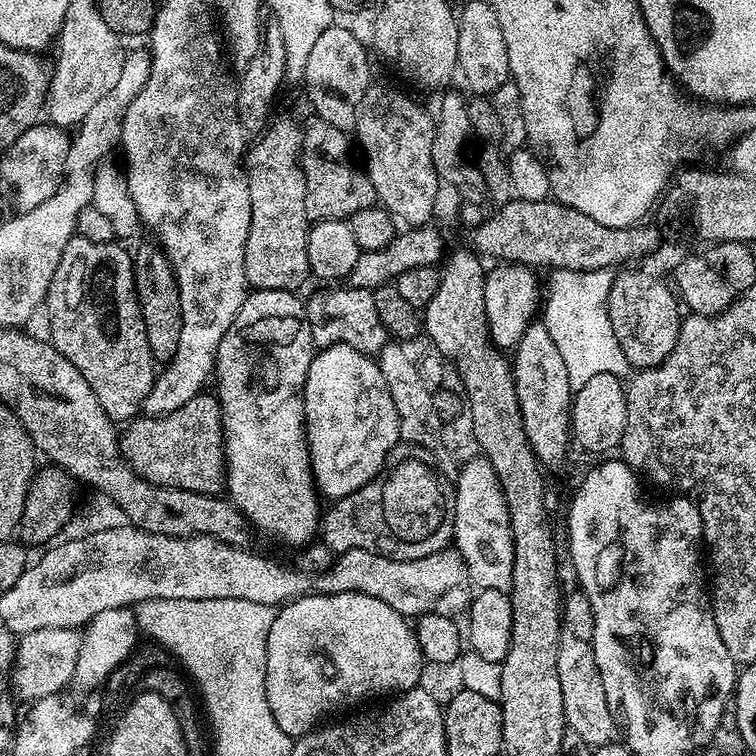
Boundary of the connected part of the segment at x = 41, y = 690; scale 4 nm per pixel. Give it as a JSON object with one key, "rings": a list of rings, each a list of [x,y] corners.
{"rings":[[[55,628],[54,630],[34,630],[25,632],[15,641],[16,656],[10,669],[10,688],[14,693],[15,699],[28,700],[35,702],[63,693],[64,686],[71,683],[72,671],[78,662],[78,650],[80,649],[81,633],[75,628]]]}

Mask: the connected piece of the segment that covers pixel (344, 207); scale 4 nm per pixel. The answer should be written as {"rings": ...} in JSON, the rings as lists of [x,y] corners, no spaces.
{"rings":[[[315,114],[303,119],[303,142],[301,164],[306,178],[306,214],[309,221],[326,219],[345,220],[377,203],[376,191],[367,172],[359,163],[350,160],[347,133],[330,126],[325,119]]]}

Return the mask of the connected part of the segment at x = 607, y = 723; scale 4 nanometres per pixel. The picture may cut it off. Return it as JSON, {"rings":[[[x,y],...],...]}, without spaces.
{"rings":[[[565,631],[558,646],[558,682],[562,682],[562,706],[564,722],[574,729],[580,737],[593,746],[607,744],[613,739],[612,731],[618,724],[606,702],[606,690],[602,686],[602,674],[598,674],[598,662],[594,662],[591,643]]]}

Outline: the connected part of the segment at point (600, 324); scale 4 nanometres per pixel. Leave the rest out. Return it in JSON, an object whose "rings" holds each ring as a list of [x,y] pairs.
{"rings":[[[557,268],[546,280],[546,299],[542,304],[542,322],[562,354],[562,363],[570,377],[572,389],[586,386],[590,378],[598,374],[614,374],[624,378],[629,375],[630,365],[618,338],[614,338],[614,326],[610,326],[608,295],[612,289],[613,273],[607,268],[598,270],[566,270]]]}

